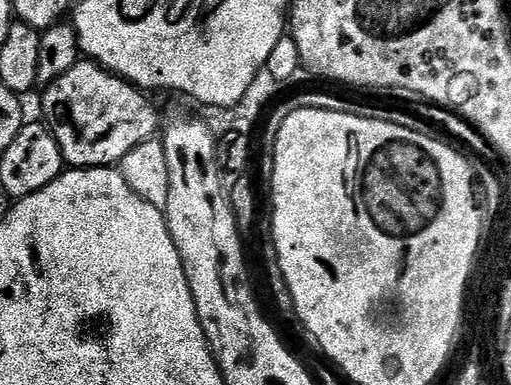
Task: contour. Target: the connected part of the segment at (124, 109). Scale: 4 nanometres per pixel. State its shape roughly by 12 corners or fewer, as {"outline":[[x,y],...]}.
{"outline":[[87,59],[43,90],[65,166],[116,167],[161,132],[147,92]]}

